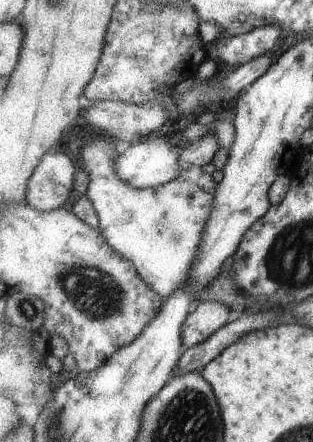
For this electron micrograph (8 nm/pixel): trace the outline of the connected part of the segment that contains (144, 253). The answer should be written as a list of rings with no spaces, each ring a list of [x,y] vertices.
[[[93,136],[89,144],[81,152],[81,168],[89,178],[86,195],[94,204],[100,218],[100,230],[106,236],[107,242],[124,258],[137,267],[144,281],[151,285],[164,299],[169,298],[177,289],[188,281],[190,271],[196,261],[200,244],[203,240],[211,211],[213,210],[218,183],[199,165],[181,171],[179,178],[160,187],[135,188],[116,171],[116,160],[122,145],[113,146],[111,138]]]

